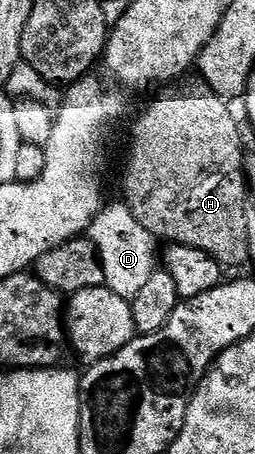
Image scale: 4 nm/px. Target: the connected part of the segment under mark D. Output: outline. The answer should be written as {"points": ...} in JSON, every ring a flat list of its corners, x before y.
{"points":[[122,202,108,203,93,218,89,229,89,239,99,252,105,270,105,285,126,300,134,300,145,286,149,274,157,271,157,241,154,236,133,218,133,214]]}

